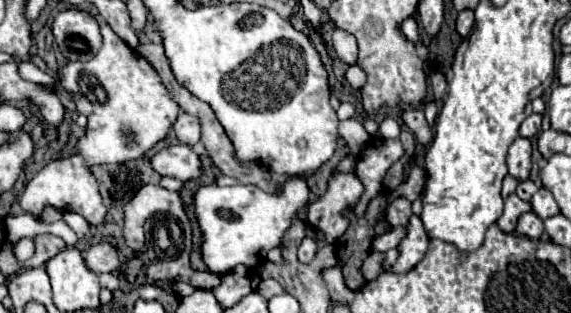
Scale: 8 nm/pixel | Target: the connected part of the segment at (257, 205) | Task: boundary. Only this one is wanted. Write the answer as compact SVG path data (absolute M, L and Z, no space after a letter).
M289 179L285 183L285 193L271 195L255 185L219 187L213 183L199 187L193 201L203 233L203 261L211 273L223 275L239 263L253 269L267 261L267 251L281 245L281 237L291 225L291 217L299 207L309 203L309 187L301 179Z

